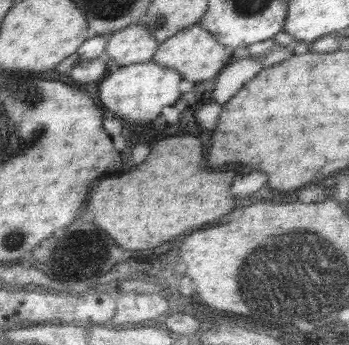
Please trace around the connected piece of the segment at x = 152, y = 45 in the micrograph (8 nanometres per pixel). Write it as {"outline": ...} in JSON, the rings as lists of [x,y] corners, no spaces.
{"outline":[[[134,24],[108,35],[105,47],[110,68],[150,62],[159,41],[144,24]]]}

